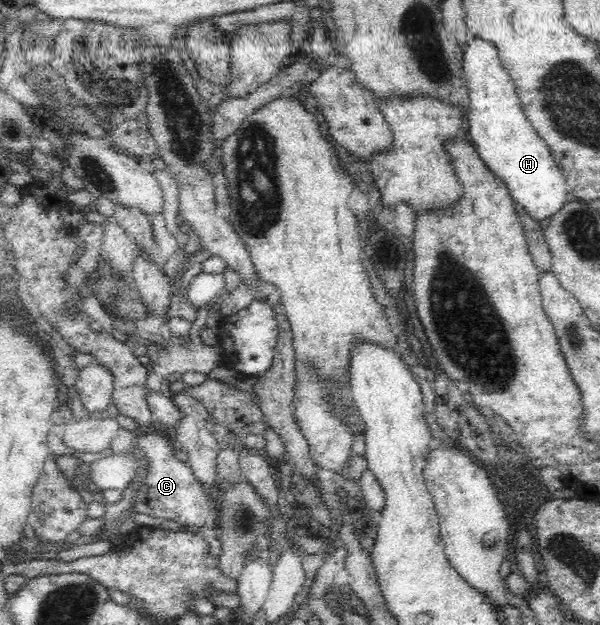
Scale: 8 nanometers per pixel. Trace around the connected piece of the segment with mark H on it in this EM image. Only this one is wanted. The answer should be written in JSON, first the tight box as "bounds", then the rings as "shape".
{"bounds":[463,35,572,223],"shape":[[[468,35],[463,52],[463,76],[468,88],[467,120],[474,148],[480,158],[509,190],[516,207],[535,223],[555,217],[572,198],[547,145],[524,117],[519,97],[508,74],[502,69],[496,48],[490,42]]]}

